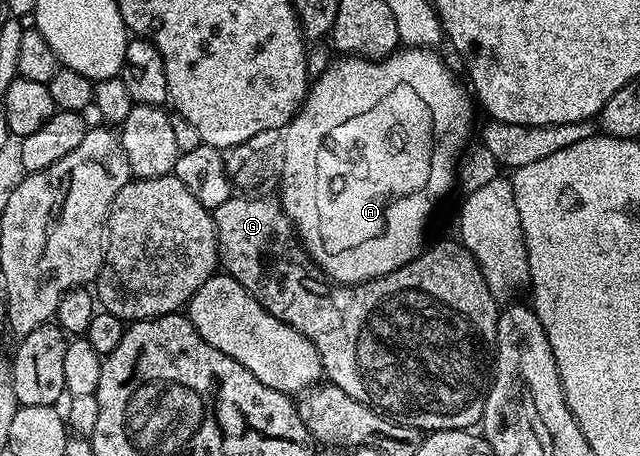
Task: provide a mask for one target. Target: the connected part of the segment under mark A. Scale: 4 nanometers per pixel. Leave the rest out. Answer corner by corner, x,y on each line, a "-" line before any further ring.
405,46
384,58
340,57
333,67
328,67
320,76
315,76
309,86
308,94
296,116
283,128
285,139
285,160
278,178
280,195
278,202
292,224
301,247
308,252
312,262
321,272
329,275
329,280
340,285
365,283
382,277
386,273
398,270
410,260
420,256
426,246
424,234
428,231
428,222
432,219
432,210
436,202
451,189
458,179
458,156
465,150
464,142
472,131
472,107
474,99
469,88
456,80
456,75
436,56
437,52
422,47

